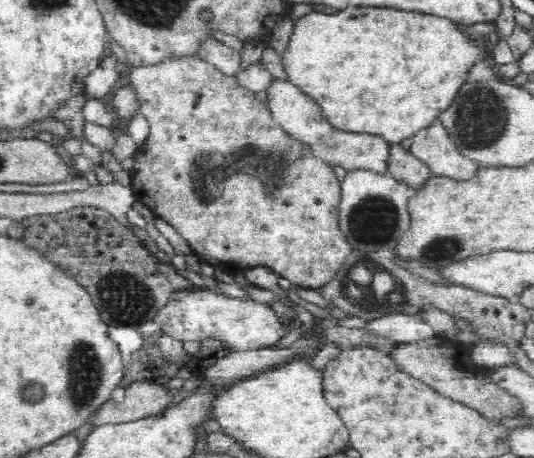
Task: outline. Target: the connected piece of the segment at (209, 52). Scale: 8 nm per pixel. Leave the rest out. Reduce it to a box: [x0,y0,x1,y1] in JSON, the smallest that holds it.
[196,39,241,76]

